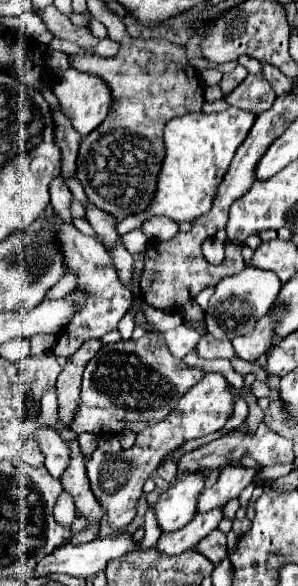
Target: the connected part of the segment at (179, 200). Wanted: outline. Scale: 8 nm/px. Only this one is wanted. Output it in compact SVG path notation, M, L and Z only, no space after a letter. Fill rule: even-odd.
M229 107L221 113L187 113L171 119L165 125L165 149L167 155L163 159L163 167L157 181L157 191L151 207L139 215L129 215L119 221L119 235L129 233L131 229L141 227L147 217L165 215L177 223L195 221L199 215L211 211L211 203L215 201L215 191L237 147L245 141L249 129L255 123L255 113L239 111L239 107Z

